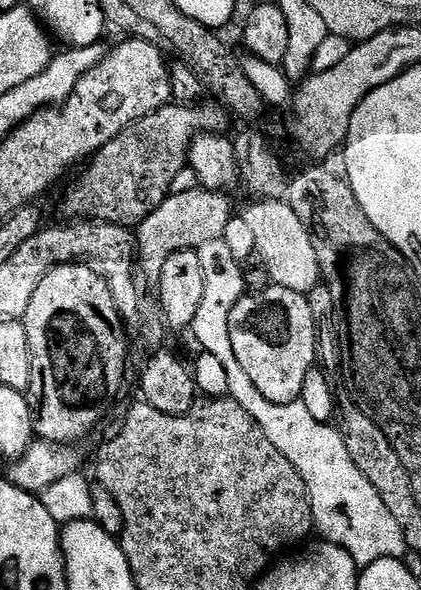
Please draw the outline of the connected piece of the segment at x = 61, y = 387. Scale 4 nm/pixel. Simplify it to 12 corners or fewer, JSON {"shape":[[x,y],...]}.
{"shape":[[86,263],[40,279],[24,324],[34,431],[77,446],[114,405],[126,333]]}

